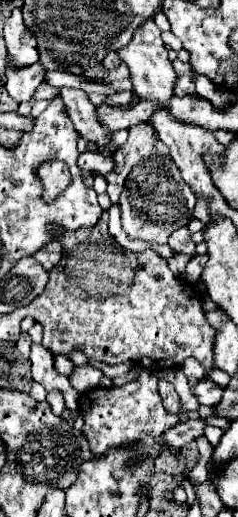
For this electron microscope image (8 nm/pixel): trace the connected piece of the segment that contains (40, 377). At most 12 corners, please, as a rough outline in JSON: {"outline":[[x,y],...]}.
{"outline":[[32,345],[32,377],[46,391],[60,389],[66,407],[78,411],[80,393],[70,379],[58,375],[54,355],[44,345]]}

